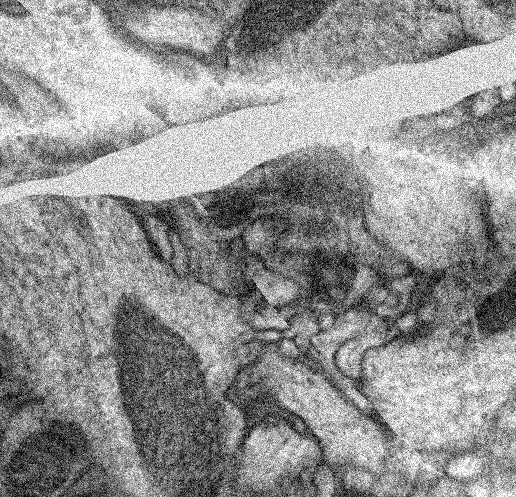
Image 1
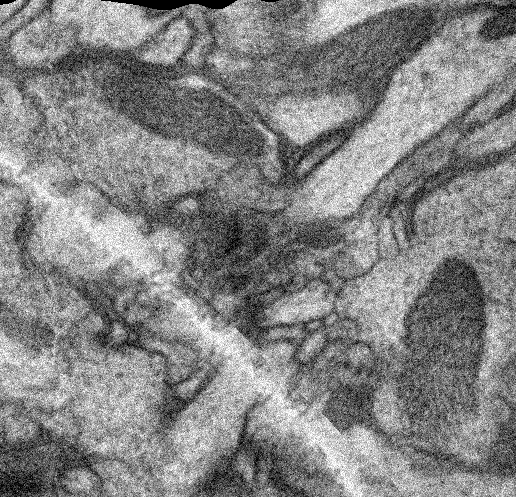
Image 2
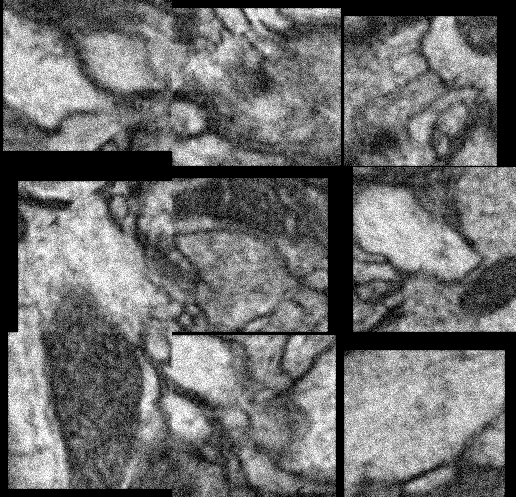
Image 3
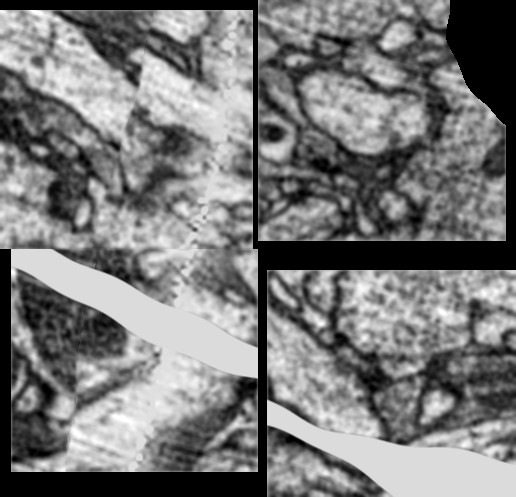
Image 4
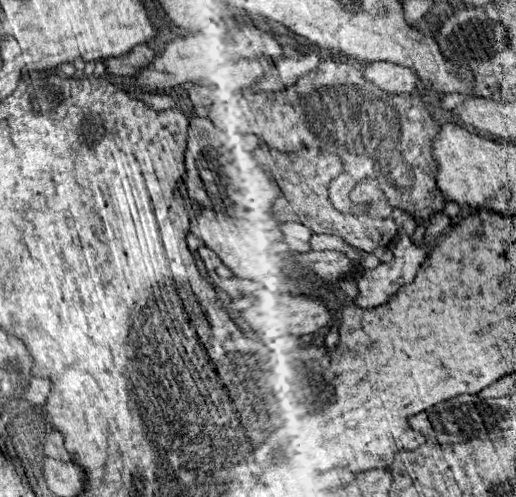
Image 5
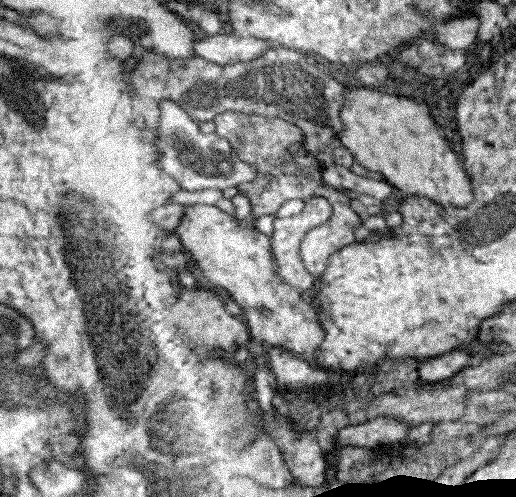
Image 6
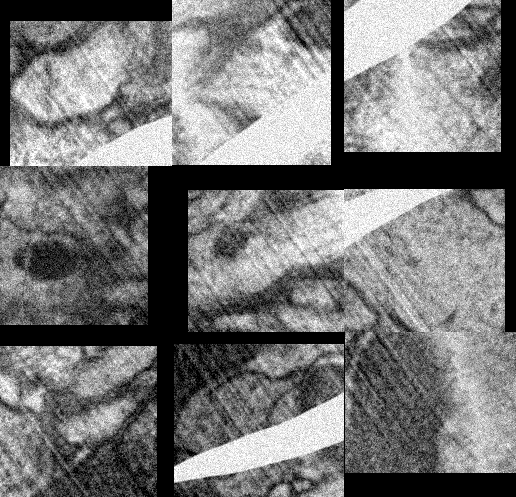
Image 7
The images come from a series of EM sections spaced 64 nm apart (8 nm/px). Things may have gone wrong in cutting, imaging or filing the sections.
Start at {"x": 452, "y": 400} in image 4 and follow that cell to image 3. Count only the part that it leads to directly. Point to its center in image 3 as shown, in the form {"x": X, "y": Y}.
{"x": 427, "y": 483}

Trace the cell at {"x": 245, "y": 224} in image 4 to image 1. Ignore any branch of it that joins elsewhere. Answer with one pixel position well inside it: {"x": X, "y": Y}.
{"x": 301, "y": 329}

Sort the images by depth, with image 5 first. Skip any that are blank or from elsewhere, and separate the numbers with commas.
5, 7, 3, 6, 1, 2, 4

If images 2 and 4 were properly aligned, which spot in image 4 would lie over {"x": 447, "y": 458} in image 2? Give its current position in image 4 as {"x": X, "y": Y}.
{"x": 93, "y": 398}

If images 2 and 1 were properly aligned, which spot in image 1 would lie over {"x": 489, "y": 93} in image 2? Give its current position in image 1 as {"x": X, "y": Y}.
{"x": 21, "y": 71}

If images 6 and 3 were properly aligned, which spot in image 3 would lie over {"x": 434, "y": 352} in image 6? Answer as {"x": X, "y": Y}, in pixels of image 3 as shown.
{"x": 416, "y": 471}

